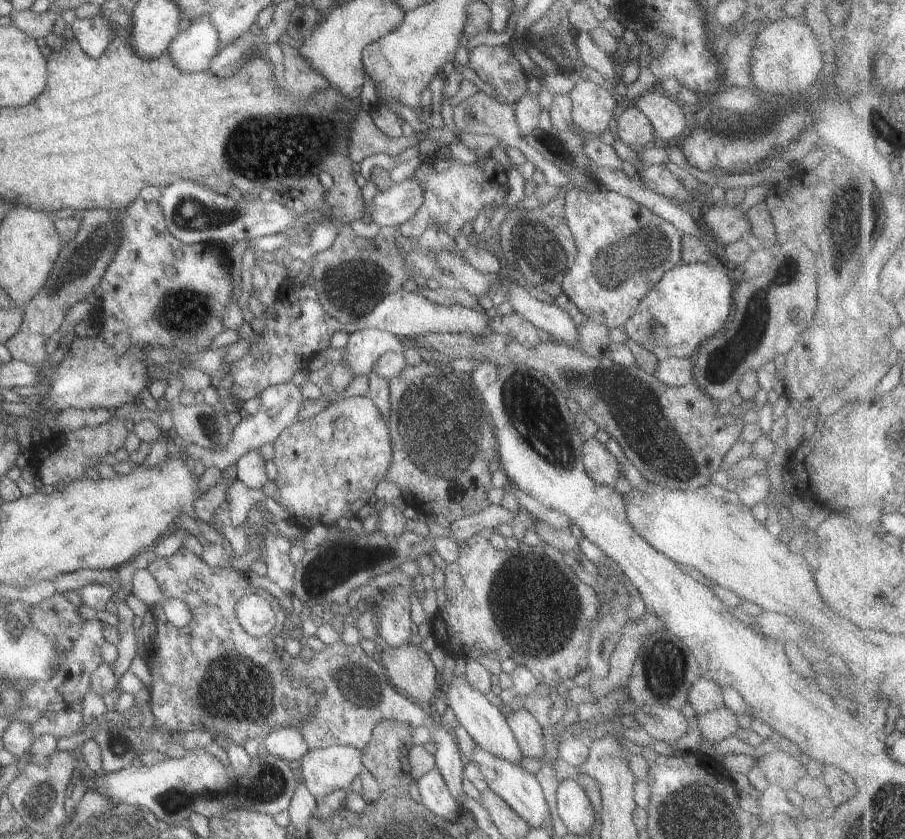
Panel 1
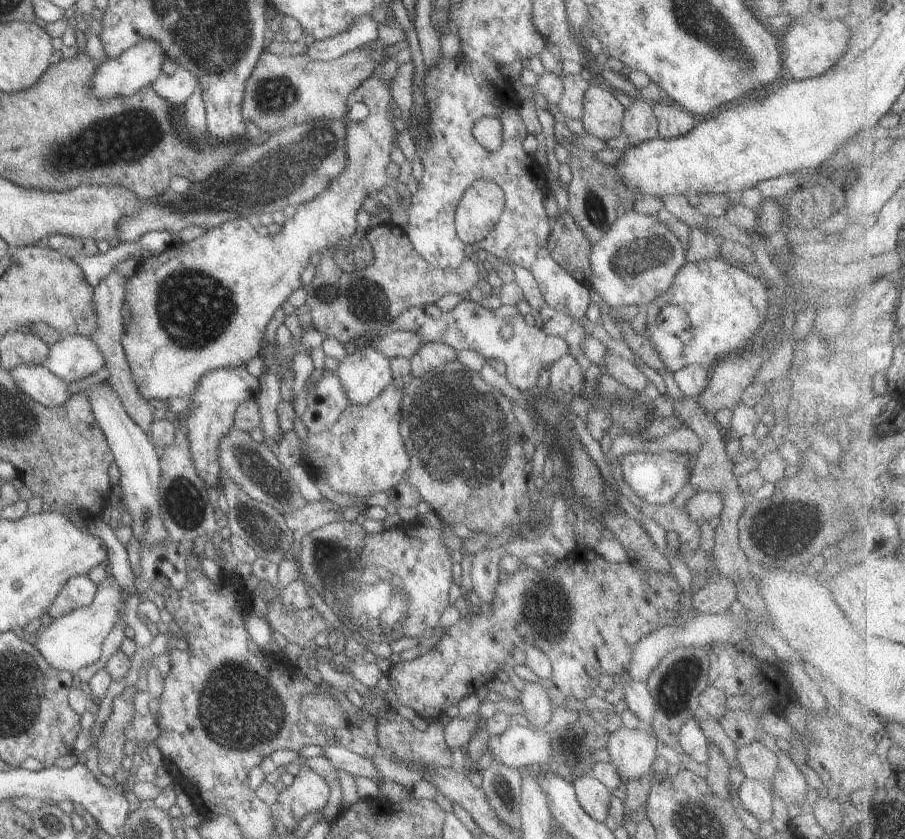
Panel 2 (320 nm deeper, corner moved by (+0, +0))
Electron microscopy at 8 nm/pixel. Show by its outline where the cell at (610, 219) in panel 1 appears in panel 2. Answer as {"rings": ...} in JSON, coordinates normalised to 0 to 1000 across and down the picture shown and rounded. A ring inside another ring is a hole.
{"rings":[[[699,250],[693,251],[683,256],[666,281],[652,292],[650,316],[653,321],[653,329],[648,341],[655,343],[673,366],[684,367],[699,364],[702,367],[708,365],[712,368],[715,361],[739,343],[746,325],[757,313],[757,297],[737,269],[728,265],[723,256],[703,254]]]}

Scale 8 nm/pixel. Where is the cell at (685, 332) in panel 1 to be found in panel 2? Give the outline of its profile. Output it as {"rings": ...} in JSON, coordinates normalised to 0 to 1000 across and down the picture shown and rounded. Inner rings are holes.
{"rings":[[[797,308],[777,309],[762,313],[757,312],[746,325],[739,343],[714,362],[712,367],[714,371],[714,389],[722,389],[724,377],[735,365],[748,365],[761,380],[762,391],[766,391],[766,408],[755,410],[752,422],[741,424],[741,427],[733,427],[733,422],[730,422],[733,415],[723,415],[735,433],[736,441],[739,445],[745,445],[752,437],[764,433],[770,433],[773,437],[783,441],[793,428],[807,421],[812,421],[833,408],[839,391],[843,389],[845,377],[848,377],[848,350],[845,350],[843,338],[836,331],[823,325],[811,316],[802,313]]]}

